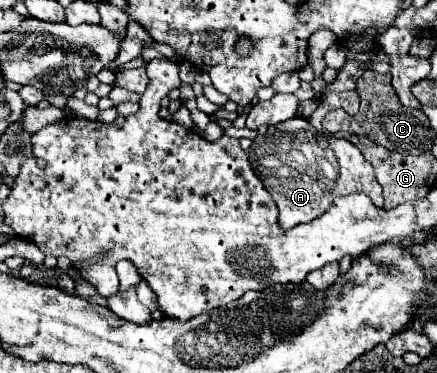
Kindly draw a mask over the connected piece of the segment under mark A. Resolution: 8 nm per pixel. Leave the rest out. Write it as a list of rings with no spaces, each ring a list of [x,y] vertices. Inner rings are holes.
[[[301,116],[267,128],[267,134],[259,134],[249,148],[249,160],[279,208],[279,226],[283,230],[321,216],[337,196],[353,192],[367,194],[377,208],[383,208],[381,184],[359,148],[345,138],[331,138],[317,132]]]

